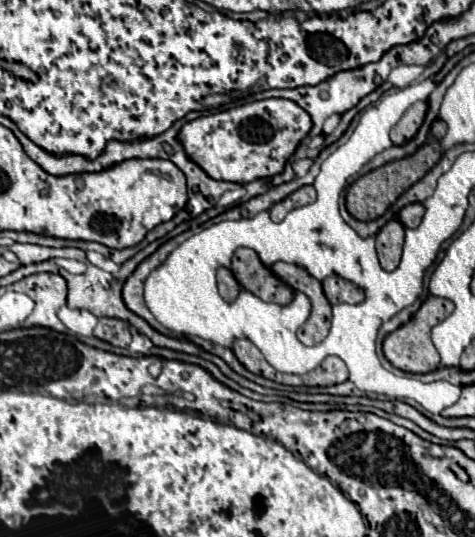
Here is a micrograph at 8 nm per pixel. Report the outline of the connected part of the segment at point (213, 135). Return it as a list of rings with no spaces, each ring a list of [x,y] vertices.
[[[270,98],[250,102],[226,112],[200,116],[180,130],[180,142],[186,154],[214,180],[226,180],[234,184],[248,184],[260,178],[272,178],[280,174],[300,142],[312,130],[308,112],[296,106],[292,100]]]

